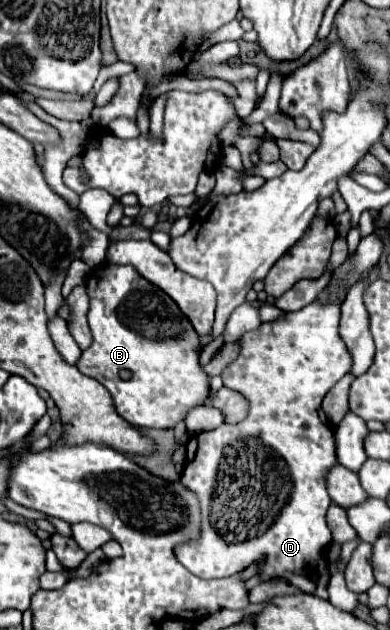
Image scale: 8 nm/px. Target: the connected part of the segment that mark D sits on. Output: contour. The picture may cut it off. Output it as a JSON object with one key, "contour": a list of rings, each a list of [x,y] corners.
{"contour":[[[313,302],[313,304],[305,306],[299,312],[285,314],[277,322],[261,324],[257,330],[251,330],[251,332],[243,334],[243,338],[241,338],[241,350],[239,350],[237,360],[233,360],[221,372],[223,386],[227,386],[231,390],[237,390],[241,396],[247,398],[247,402],[249,402],[249,414],[239,424],[221,424],[219,428],[215,428],[211,432],[195,434],[189,440],[189,444],[187,444],[189,446],[189,454],[187,454],[187,464],[185,464],[183,474],[181,474],[181,484],[185,484],[185,488],[193,490],[193,494],[199,500],[199,506],[201,506],[201,532],[199,532],[199,538],[197,540],[189,540],[189,542],[177,544],[175,556],[177,556],[177,560],[191,574],[195,574],[199,578],[227,578],[227,576],[233,576],[237,572],[247,570],[251,564],[259,564],[261,582],[281,580],[281,582],[287,582],[287,584],[299,588],[301,592],[309,592],[309,594],[315,594],[315,596],[319,596],[323,600],[329,600],[327,586],[329,586],[329,580],[331,580],[331,572],[329,572],[327,560],[323,558],[323,552],[327,550],[327,546],[331,542],[331,532],[329,532],[329,528],[325,524],[325,514],[327,514],[327,508],[331,504],[331,498],[327,494],[323,476],[325,476],[325,472],[333,464],[337,464],[337,460],[335,460],[335,438],[333,438],[333,432],[331,432],[331,428],[327,424],[325,412],[321,410],[321,404],[327,392],[351,370],[349,352],[347,352],[343,340],[339,338],[339,316],[341,316],[341,302],[335,302],[335,304],[329,304],[329,306],[321,306],[321,304]]]}

